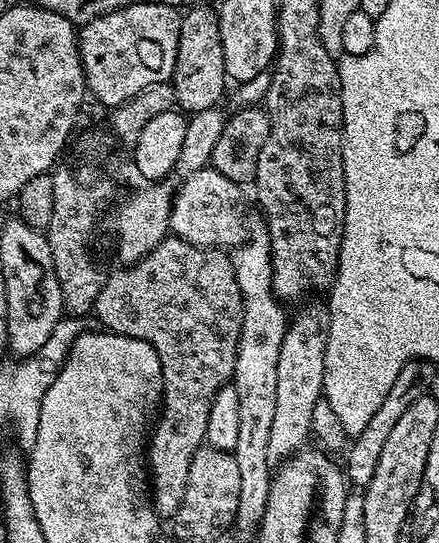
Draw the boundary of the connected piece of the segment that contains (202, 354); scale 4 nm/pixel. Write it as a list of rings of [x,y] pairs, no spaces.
[[[168,235],[134,265],[119,267],[116,273],[106,274],[101,291],[95,300],[93,317],[109,333],[120,333],[141,339],[157,351],[163,372],[163,396],[157,420],[149,433],[145,460],[149,466],[149,492],[160,518],[174,518],[181,507],[189,477],[189,463],[205,441],[205,423],[209,421],[209,407],[213,395],[234,378],[237,363],[237,343],[241,335],[243,296],[237,287],[230,256],[222,248],[194,245],[185,239]]]

